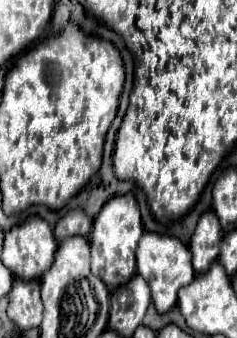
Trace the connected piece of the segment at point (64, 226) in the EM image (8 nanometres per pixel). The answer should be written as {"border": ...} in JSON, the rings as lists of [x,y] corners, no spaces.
{"border":[[[82,209],[68,211],[54,227],[54,235],[56,235],[58,243],[62,243],[64,239],[68,239],[72,235],[88,237],[90,231],[92,231],[92,219]]]}

